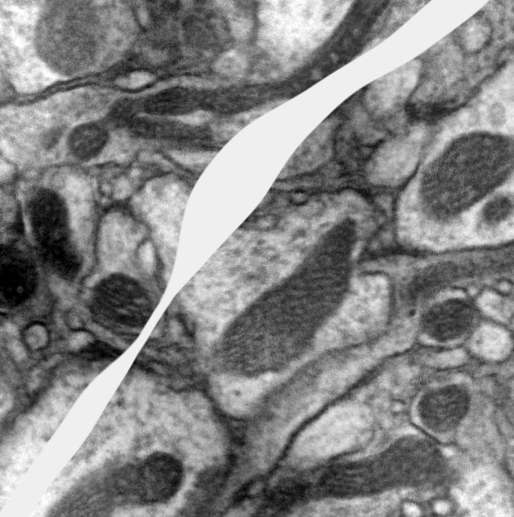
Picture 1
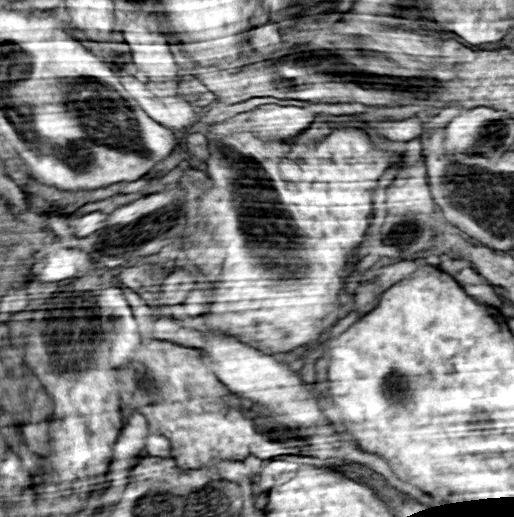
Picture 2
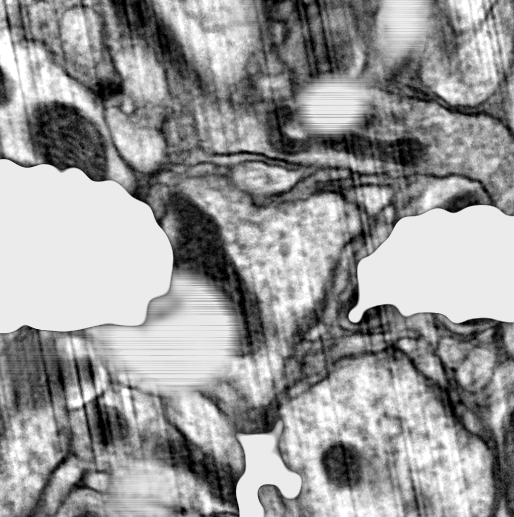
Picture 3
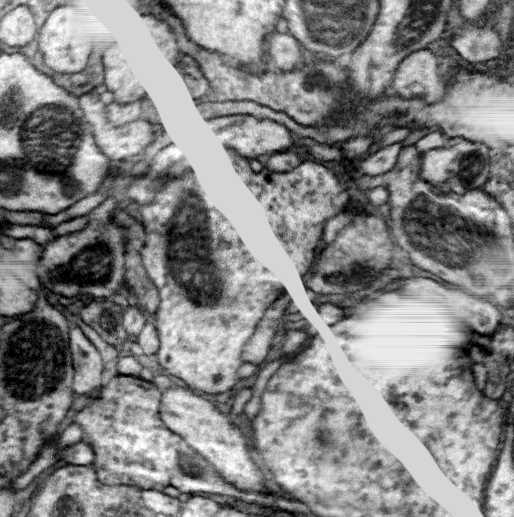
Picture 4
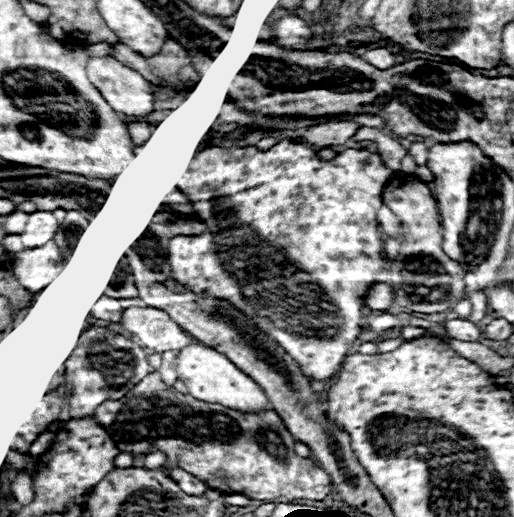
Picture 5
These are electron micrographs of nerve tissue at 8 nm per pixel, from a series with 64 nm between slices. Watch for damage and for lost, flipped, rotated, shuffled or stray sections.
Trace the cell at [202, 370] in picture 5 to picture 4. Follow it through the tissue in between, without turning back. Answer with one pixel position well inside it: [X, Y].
[197, 420]

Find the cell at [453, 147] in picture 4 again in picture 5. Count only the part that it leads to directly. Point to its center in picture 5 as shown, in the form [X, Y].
[478, 200]

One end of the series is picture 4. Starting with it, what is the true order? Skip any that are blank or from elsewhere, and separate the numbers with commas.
4, 2, 3, 1, 5

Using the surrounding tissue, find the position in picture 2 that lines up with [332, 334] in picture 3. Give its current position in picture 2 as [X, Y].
[381, 264]

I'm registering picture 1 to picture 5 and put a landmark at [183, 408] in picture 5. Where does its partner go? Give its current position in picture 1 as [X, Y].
[377, 458]

